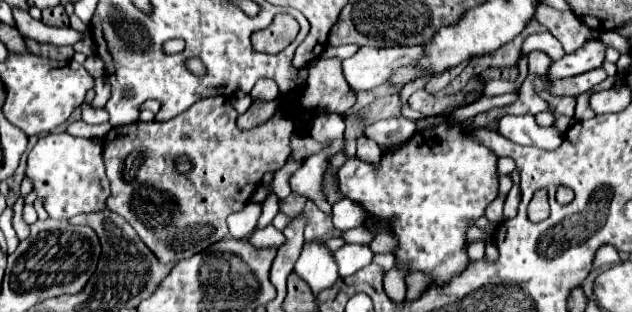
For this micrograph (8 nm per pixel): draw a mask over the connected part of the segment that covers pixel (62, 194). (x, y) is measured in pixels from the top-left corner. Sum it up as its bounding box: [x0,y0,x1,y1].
[24,131,110,221]

